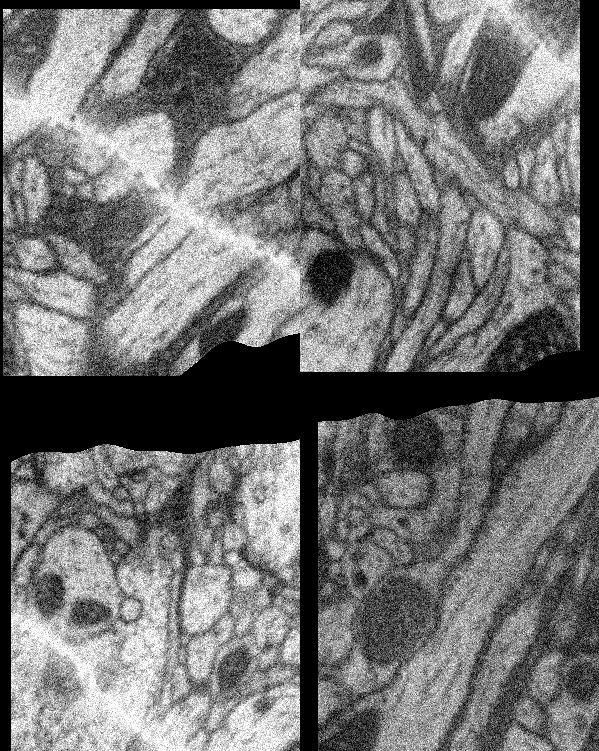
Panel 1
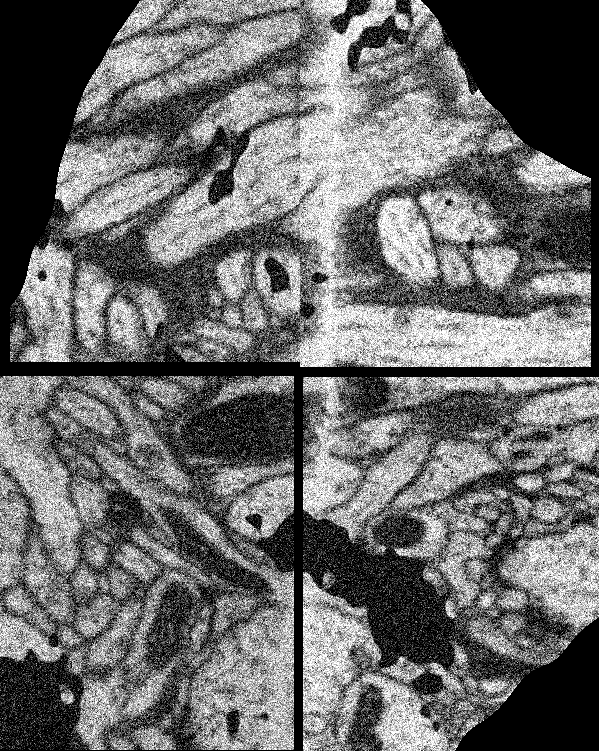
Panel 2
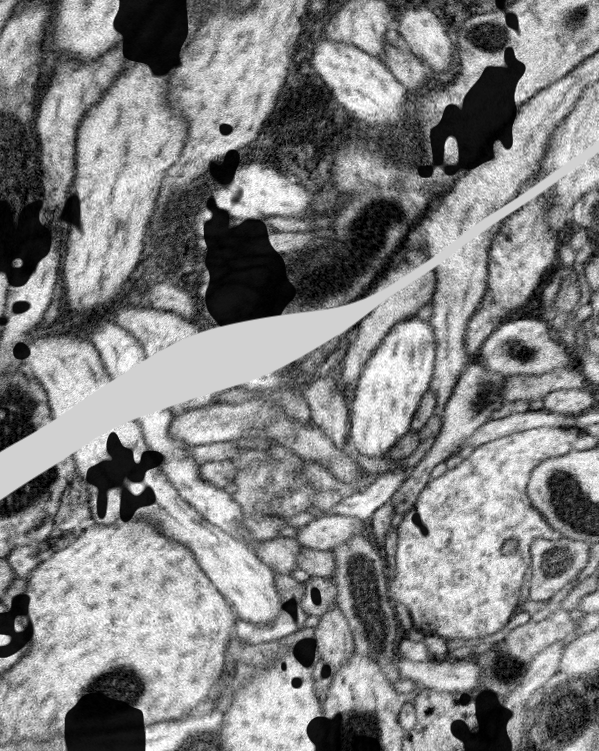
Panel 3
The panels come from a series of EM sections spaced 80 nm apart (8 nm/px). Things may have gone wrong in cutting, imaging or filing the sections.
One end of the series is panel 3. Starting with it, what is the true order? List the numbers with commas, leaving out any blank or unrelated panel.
3, 2, 1

